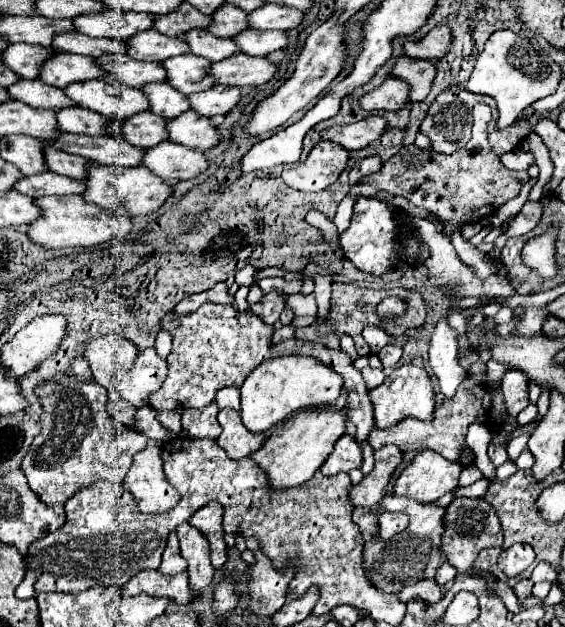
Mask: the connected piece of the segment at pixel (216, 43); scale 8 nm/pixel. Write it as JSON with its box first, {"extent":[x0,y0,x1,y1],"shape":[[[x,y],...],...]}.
{"extent":[182,28,238,62],"shape":[[[200,28],[184,32],[182,38],[186,40],[192,54],[204,56],[210,62],[218,62],[218,60],[228,58],[234,52],[238,52],[236,44],[230,38],[216,38],[216,36],[208,34],[206,30],[200,30]]]}

